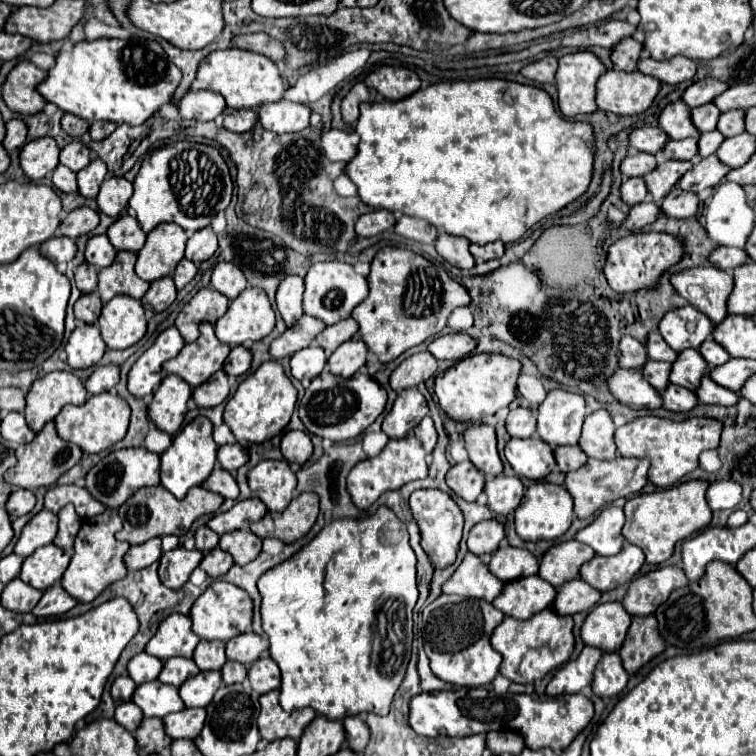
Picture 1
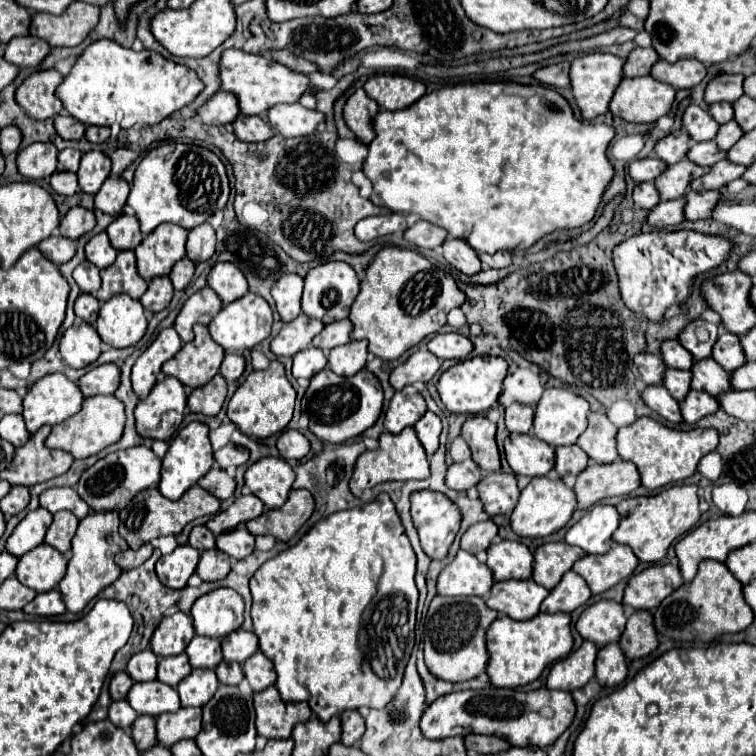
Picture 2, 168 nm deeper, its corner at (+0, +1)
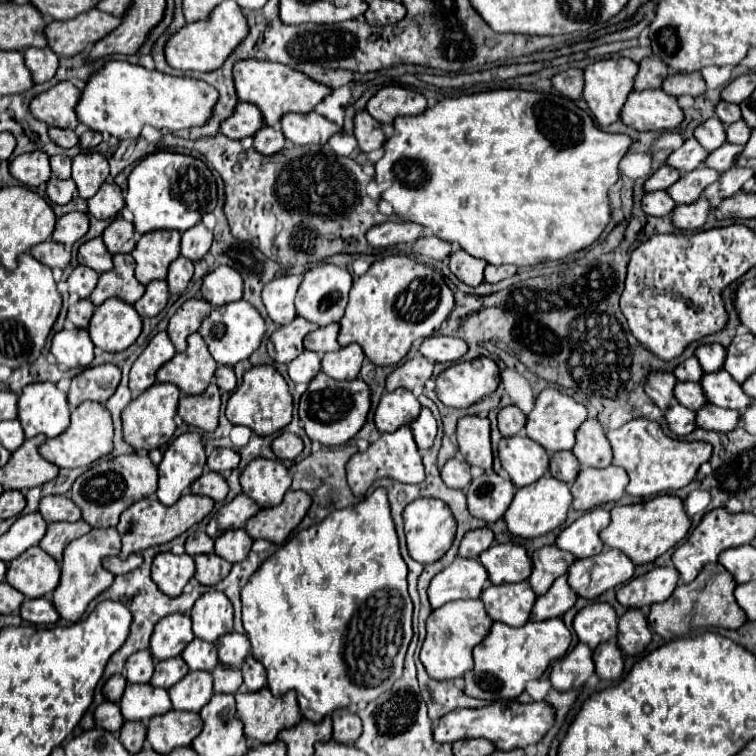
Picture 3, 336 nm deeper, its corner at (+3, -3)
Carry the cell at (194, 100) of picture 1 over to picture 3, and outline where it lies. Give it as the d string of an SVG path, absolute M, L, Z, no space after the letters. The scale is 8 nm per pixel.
M240 102L234 108L234 116L228 116L220 124L220 132L232 140L240 140L244 136L252 136L262 126L262 114L254 104Z

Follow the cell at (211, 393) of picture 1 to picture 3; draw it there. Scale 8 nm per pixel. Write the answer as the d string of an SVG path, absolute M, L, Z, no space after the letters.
M210 384L198 396L182 396L178 414L186 424L202 428L206 432L214 432L218 426L218 412L220 412L220 388Z

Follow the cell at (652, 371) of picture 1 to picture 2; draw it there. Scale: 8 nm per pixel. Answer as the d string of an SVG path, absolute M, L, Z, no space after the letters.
M667 368L665 370L663 384L671 392L673 398L677 398L679 402L683 402L685 396L687 396L687 392L691 390L691 372L689 370L673 370L673 368Z

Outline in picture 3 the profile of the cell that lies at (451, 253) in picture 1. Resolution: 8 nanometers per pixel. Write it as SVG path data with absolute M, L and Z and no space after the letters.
M456 250L456 252L450 252L448 266L450 266L452 274L458 280L462 280L464 284L478 286L482 282L482 278L484 278L482 272L484 272L486 262L480 260L480 258L474 258L470 254L466 254L464 250Z

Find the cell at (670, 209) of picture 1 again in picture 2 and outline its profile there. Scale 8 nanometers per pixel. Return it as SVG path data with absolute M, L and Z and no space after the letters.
M687 192L685 196L687 206L685 206L685 216L687 220L703 220L709 218L715 206L721 200L721 192Z

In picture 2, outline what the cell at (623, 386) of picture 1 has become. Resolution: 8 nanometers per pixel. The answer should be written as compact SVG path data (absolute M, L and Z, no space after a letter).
M657 386L657 388L645 388L643 390L643 400L649 408L653 408L657 414L661 414L663 418L667 418L669 422L683 422L683 416L681 416L681 408L679 408L679 402L667 392L665 386Z

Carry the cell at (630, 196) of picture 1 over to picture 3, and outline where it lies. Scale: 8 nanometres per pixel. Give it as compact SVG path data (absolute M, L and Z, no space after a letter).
M646 192L642 196L640 206L650 216L668 216L674 210L676 202L670 200L670 196L666 192Z

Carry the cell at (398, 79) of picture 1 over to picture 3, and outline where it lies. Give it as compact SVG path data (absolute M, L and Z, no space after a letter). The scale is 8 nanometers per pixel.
M384 86L368 100L366 110L380 124L392 124L396 116L422 114L426 110L426 98L410 88Z

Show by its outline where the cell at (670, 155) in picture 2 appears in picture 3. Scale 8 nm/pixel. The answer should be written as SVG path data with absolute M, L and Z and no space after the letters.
M688 138L688 140L684 140L684 144L682 144L680 148L676 148L676 150L668 156L666 164L672 166L672 168L678 168L682 174L686 174L686 172L698 168L698 164L702 164L708 154L710 154L710 152L704 150L694 138Z

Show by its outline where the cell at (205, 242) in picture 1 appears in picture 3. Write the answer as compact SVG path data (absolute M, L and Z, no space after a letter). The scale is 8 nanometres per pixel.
M200 222L194 228L182 232L182 256L196 262L202 260L212 244L212 232Z

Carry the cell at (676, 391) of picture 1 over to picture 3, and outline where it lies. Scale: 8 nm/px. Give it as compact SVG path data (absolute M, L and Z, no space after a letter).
M706 404L706 408L700 408L696 412L696 424L704 430L716 430L716 432L730 432L740 420L738 410L730 408L718 408L714 404Z

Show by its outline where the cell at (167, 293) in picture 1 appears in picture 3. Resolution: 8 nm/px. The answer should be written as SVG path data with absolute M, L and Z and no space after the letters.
M154 280L146 286L144 296L134 304L134 308L142 318L146 318L160 314L166 304L168 304L168 286L164 280Z

